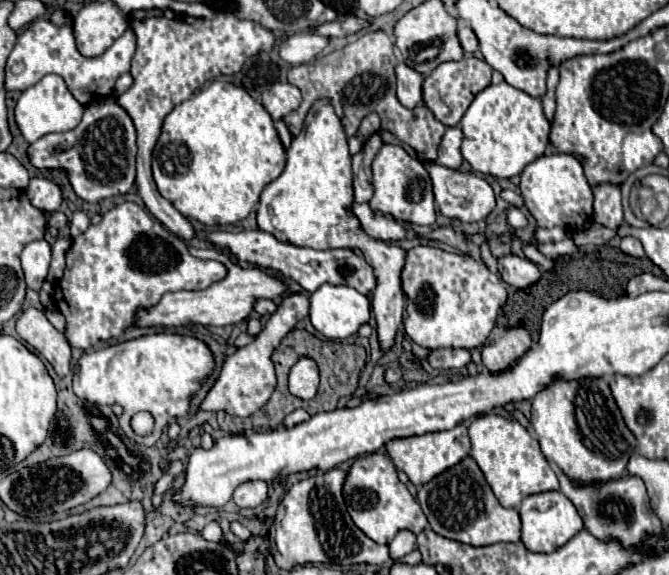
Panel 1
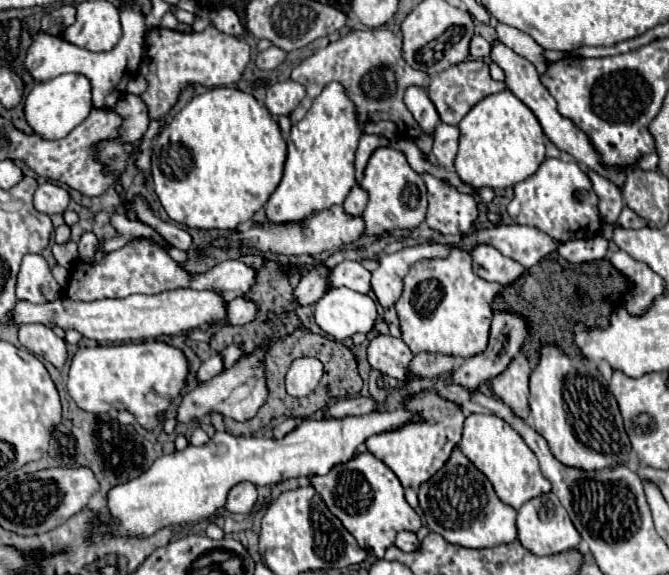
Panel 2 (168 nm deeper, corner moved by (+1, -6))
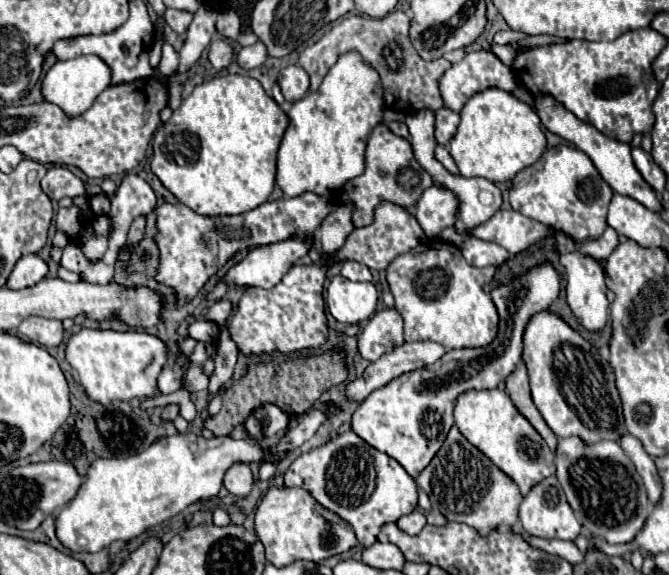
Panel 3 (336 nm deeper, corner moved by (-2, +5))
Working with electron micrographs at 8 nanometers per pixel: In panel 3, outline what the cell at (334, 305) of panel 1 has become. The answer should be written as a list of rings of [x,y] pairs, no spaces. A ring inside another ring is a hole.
[[[342,275],[332,277],[326,291],[328,311],[340,323],[360,323],[376,313],[378,291],[372,283],[350,281]]]

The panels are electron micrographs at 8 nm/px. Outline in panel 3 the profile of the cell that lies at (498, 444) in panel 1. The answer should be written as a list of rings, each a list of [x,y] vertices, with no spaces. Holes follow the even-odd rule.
[[[470,389],[458,395],[454,403],[454,423],[472,445],[476,445],[508,477],[512,477],[518,483],[522,495],[526,495],[542,479],[556,473],[552,451],[548,449],[548,445],[544,445],[544,439],[528,423],[528,419],[514,407],[510,395],[502,389]]]

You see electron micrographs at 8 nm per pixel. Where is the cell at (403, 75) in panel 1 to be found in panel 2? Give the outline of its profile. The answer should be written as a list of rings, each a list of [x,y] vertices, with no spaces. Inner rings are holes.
[[[409,86],[405,90],[405,106],[407,110],[413,114],[413,118],[419,122],[419,126],[425,132],[433,132],[437,122],[439,122],[439,114],[433,106],[433,102],[429,100],[425,88],[421,86]]]

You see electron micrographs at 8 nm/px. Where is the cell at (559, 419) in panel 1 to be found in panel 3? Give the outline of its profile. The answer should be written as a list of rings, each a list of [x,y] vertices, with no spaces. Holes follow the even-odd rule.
[[[540,311],[530,317],[522,341],[522,359],[528,367],[534,403],[556,437],[578,435],[592,443],[602,439],[618,441],[626,433],[614,373],[608,363],[602,363],[600,353],[578,331],[556,313]]]

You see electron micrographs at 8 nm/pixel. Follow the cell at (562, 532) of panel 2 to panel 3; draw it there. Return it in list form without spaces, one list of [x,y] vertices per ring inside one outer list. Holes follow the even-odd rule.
[[[546,477],[544,481],[540,481],[538,485],[534,485],[530,489],[530,493],[524,497],[524,501],[520,505],[518,517],[520,517],[522,529],[528,535],[542,537],[542,539],[566,539],[566,541],[572,541],[582,531],[582,525],[576,521],[576,517],[572,513],[572,507],[568,505],[568,501],[564,497],[564,491],[562,491],[562,485],[558,483],[556,477]]]

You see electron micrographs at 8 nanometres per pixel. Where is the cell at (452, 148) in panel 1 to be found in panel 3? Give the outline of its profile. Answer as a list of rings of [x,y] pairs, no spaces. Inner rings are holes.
[[[442,107],[434,113],[436,117],[436,123],[434,123],[434,137],[440,145],[448,145],[448,141],[454,137],[456,129],[458,129],[458,123],[460,123],[460,115]]]

